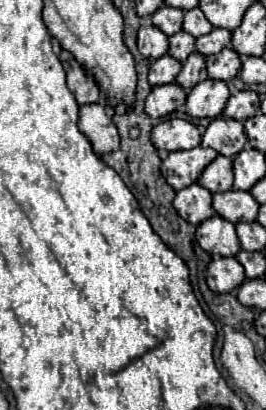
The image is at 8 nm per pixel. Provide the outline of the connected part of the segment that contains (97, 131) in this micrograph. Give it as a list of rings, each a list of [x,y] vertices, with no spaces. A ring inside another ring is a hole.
[[[99,103],[83,105],[79,109],[79,131],[89,139],[93,151],[97,155],[105,155],[109,151],[117,151],[119,135],[117,127],[107,115],[105,107]]]

